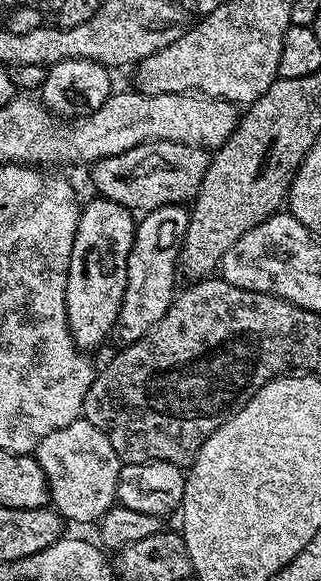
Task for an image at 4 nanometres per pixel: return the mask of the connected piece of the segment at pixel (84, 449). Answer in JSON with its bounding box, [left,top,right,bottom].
[33,419,121,525]

